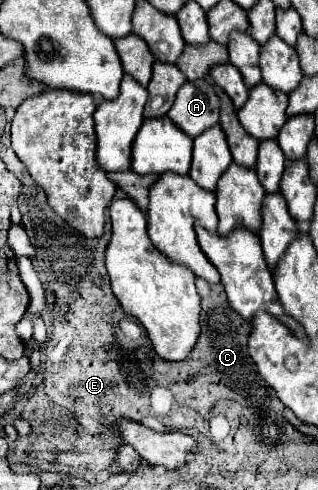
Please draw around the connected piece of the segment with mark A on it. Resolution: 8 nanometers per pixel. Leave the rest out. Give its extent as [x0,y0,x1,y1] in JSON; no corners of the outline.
[168,80,220,138]

